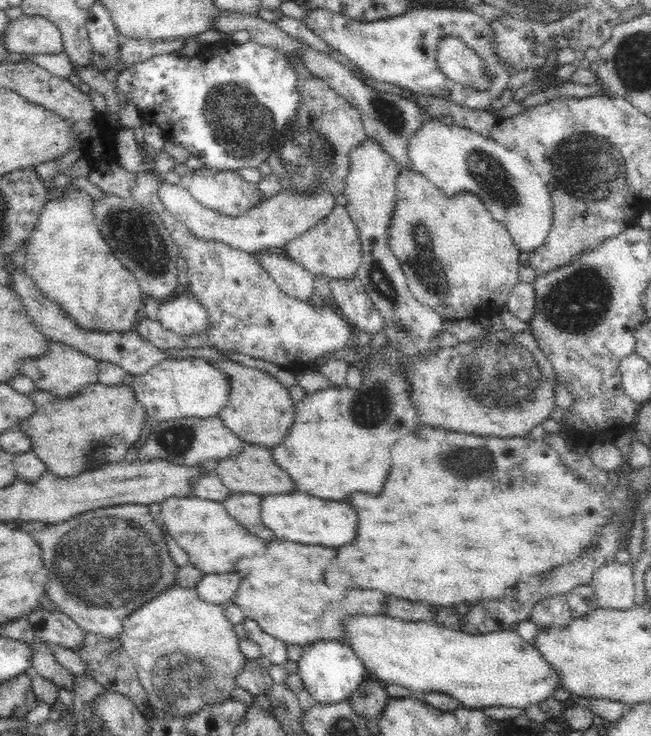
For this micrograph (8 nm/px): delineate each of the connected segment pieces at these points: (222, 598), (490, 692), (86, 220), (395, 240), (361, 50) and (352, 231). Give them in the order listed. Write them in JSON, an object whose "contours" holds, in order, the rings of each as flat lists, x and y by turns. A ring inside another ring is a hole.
{"contours":[[[237,572,224,574,205,574,195,586,197,595,206,602,221,606,233,602,233,596,240,586]],[[384,615,349,618,346,621,345,634,348,634,345,645,361,658,371,679,382,683,396,683,418,695,426,692,444,692,457,698,461,706,466,708,526,708,530,704,538,704,550,698,561,686,561,674,545,661,536,646,524,642,512,628,488,634,470,634,438,624,408,622]],[[70,188,52,194,42,209,30,238,27,238,23,270,33,279,44,297,61,306,73,318,75,325,84,330,124,333,132,331,139,320,138,310,143,306,145,297,138,280,121,263,105,241,101,230,98,230,93,215,93,199,82,189]],[[400,169,395,183,397,195,389,224,389,247,402,264,413,297,449,320,464,320,476,308,506,305,510,292,521,282,518,277,521,250,480,197,468,191,448,197,423,174,410,169]],[[412,5,401,16,374,22,354,20,325,9,315,9,310,12,310,18,304,24,315,35,322,36,322,40,326,40,333,50,352,60,372,79,390,82,422,96,445,98,474,110,488,111,490,104,508,88,510,78,519,73,500,62,498,53,492,48,491,24,473,11,461,7,430,8],[443,37,460,38,486,61,488,76,491,78,490,86,483,90,474,90,473,87,446,77,440,71,435,48,438,40]],[[342,205,334,206,332,212,316,226,298,234,282,248,272,249,272,252,275,251,282,253,282,256,290,257,290,261,304,266,313,276,326,274,332,280,355,278,358,267,362,266,362,245,360,245,358,229,354,226,347,207]]]}

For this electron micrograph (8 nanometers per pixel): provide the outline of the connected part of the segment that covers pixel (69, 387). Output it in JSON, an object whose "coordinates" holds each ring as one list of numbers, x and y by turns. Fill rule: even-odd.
{"coordinates":[[50,341,48,347,49,349,42,354,42,356,28,358,26,362,22,362,22,364,20,364,19,373,27,376,30,380,33,380,36,388,52,393,54,396,66,398,80,392,80,390,82,390,85,386,98,383,97,359,61,342]]}

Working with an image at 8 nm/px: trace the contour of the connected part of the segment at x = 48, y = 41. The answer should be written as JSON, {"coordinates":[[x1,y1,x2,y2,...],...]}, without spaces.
{"coordinates":[[22,16,10,20,6,48,14,54,58,54,63,52,62,32,49,19]]}

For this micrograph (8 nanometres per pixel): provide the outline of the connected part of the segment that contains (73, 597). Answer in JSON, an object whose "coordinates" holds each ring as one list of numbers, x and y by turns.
{"coordinates":[[149,506,106,507,53,525,44,522,9,525,28,531,42,548,42,560,50,578,46,583,48,598,86,633,116,638,126,617,176,582,178,562,174,562,176,557,170,554,170,546,164,544,164,528,154,524]]}

